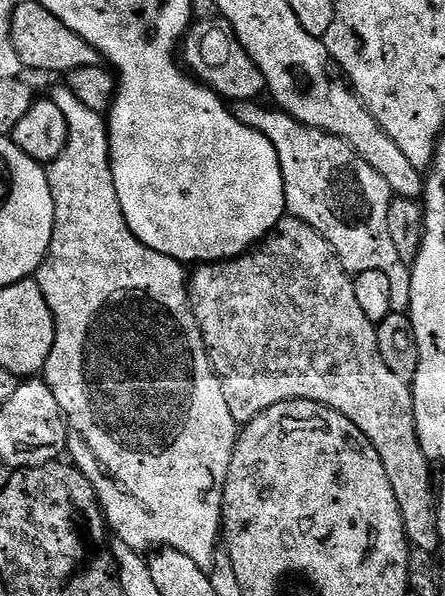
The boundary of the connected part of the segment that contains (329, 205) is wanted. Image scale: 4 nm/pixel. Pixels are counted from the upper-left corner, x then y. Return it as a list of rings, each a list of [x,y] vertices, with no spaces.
[[[247,99],[241,103],[232,103],[230,110],[234,117],[238,117],[238,121],[242,121],[242,125],[262,133],[274,145],[282,169],[287,214],[314,228],[332,246],[332,252],[339,259],[341,267],[353,276],[361,275],[363,271],[395,276],[396,267],[401,266],[401,261],[394,249],[388,224],[390,205],[394,198],[390,185],[386,185],[386,181],[378,173],[374,173],[374,169],[370,169],[370,165],[366,165],[366,161],[362,161],[360,155],[341,139],[299,123],[285,111],[263,111],[260,105],[259,102]]]

